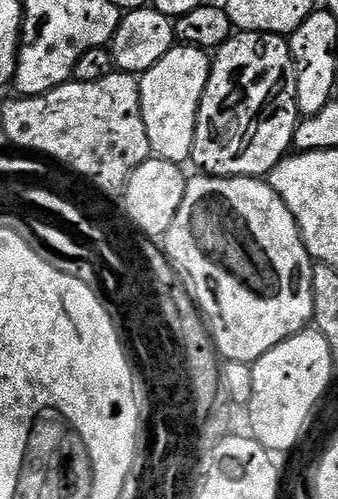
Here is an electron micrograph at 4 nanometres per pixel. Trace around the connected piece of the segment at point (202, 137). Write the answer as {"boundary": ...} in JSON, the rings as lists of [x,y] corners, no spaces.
{"boundary":[[[238,31],[212,57],[191,164],[206,176],[268,177],[293,148],[298,123],[297,71],[288,39],[270,32]]]}

